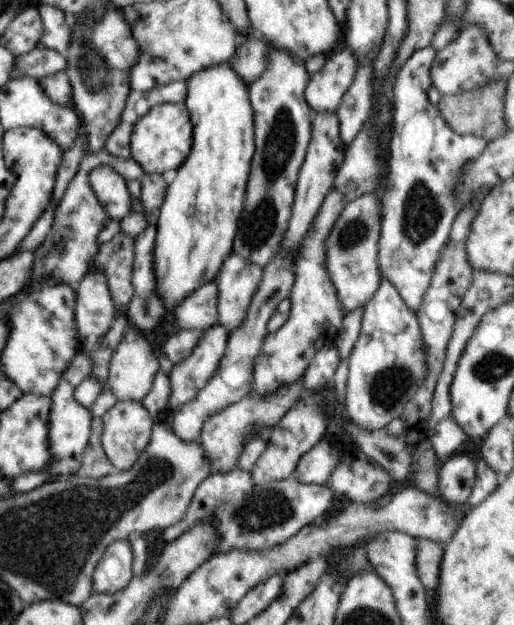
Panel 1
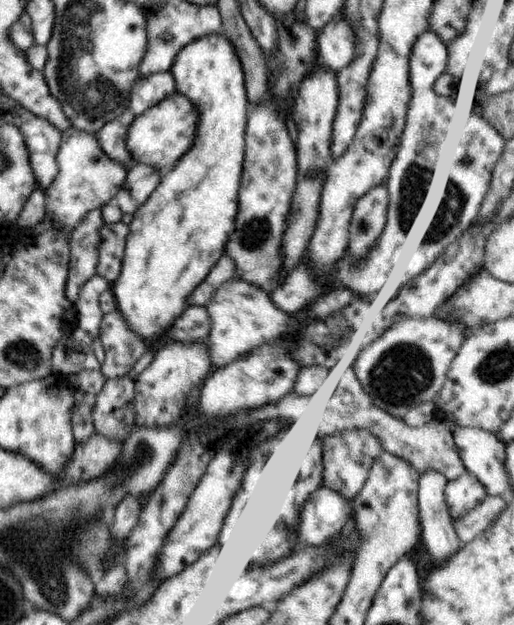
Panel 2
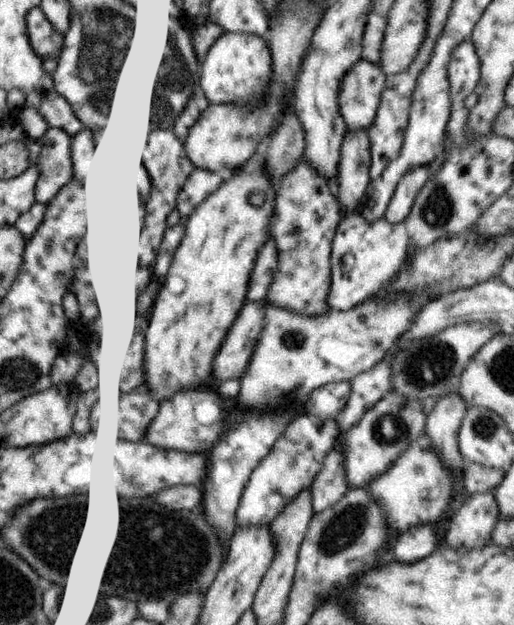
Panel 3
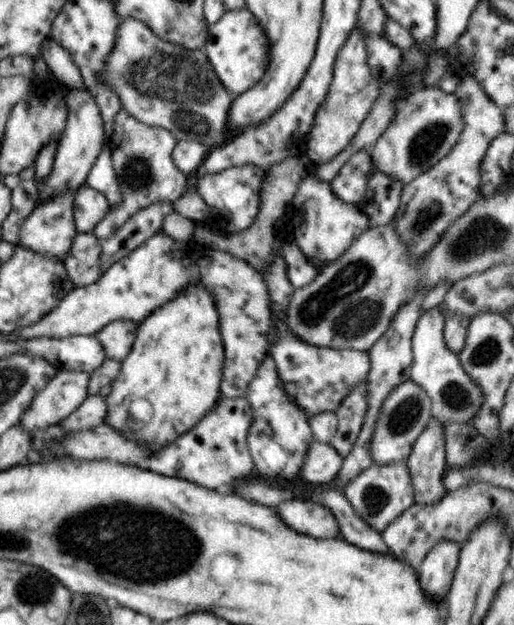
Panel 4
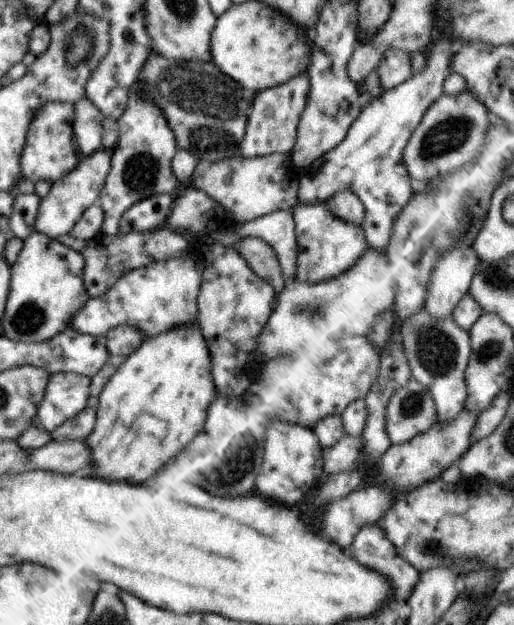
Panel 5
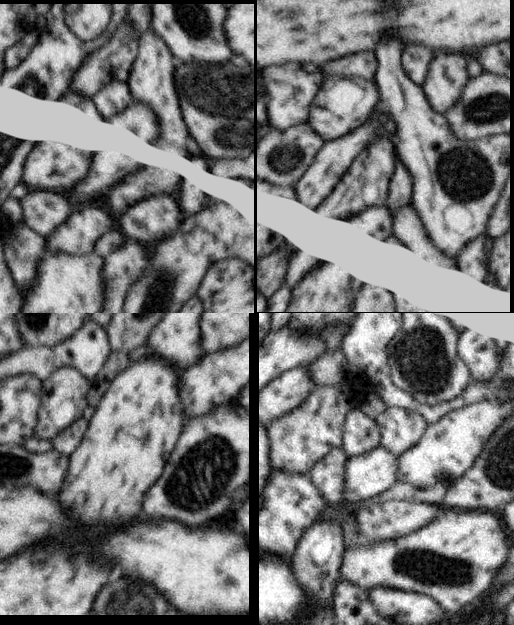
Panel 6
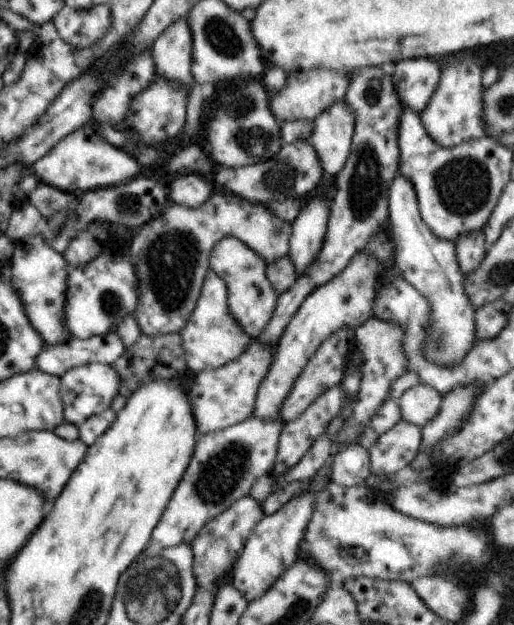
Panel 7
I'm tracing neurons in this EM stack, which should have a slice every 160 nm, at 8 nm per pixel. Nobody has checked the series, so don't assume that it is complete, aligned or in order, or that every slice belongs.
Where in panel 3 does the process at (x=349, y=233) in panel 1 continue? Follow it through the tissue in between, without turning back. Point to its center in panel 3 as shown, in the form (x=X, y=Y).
(x=404, y=198)

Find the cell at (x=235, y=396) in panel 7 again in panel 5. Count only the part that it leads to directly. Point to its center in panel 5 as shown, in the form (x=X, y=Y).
(x=322, y=319)

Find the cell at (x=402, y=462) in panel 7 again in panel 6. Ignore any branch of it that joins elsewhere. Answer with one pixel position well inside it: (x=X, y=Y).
(x=367, y=476)

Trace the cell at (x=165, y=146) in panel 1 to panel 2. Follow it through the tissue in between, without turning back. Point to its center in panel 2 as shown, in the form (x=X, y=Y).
(x=161, y=136)

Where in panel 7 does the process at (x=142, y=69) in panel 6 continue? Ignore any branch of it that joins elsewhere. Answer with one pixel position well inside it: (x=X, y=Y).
(x=172, y=53)

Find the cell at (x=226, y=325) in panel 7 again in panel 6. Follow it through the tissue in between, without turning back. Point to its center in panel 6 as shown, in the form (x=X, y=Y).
(x=176, y=335)

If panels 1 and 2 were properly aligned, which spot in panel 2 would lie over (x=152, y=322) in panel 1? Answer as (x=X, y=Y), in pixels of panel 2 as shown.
(x=131, y=309)

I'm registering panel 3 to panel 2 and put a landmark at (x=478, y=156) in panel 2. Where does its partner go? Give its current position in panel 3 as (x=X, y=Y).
(x=486, y=161)

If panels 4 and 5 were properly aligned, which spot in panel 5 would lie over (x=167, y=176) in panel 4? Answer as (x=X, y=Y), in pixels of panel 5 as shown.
(x=163, y=179)

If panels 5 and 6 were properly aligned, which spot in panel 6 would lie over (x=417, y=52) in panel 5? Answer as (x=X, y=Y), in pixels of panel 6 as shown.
(x=427, y=41)

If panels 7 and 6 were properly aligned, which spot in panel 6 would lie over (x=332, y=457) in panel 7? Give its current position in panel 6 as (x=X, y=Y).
(x=328, y=478)

